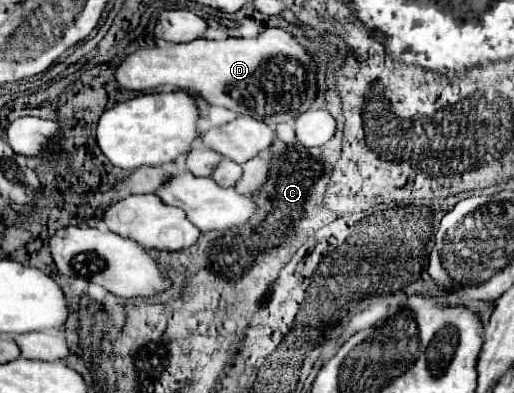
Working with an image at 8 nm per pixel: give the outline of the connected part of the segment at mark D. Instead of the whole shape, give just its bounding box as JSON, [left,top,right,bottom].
[113,28,317,126]

